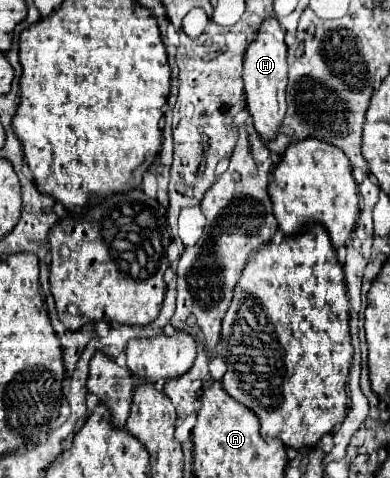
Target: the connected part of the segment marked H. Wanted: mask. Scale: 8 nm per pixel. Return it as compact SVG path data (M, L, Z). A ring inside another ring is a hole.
M277 18L263 20L257 30L255 40L247 46L243 58L243 80L247 106L253 116L253 124L263 140L271 140L277 134L277 126L281 124L287 104L285 104L285 86L287 86L287 44L285 30L277 22Z

